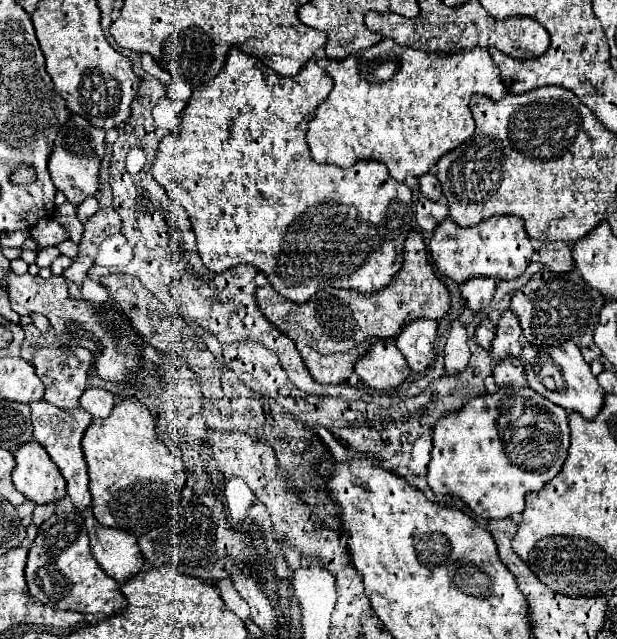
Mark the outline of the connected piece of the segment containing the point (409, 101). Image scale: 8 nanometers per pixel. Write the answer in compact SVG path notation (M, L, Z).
M382 39L380 43L368 47L362 57L350 55L340 61L318 57L318 65L334 79L334 89L308 125L306 141L314 161L352 167L360 159L374 159L382 161L396 181L422 177L442 155L472 137L474 119L468 103L474 93L482 93L490 99L502 99L508 93L506 87L502 87L500 71L492 55L484 47L442 55L400 47L392 39Z

